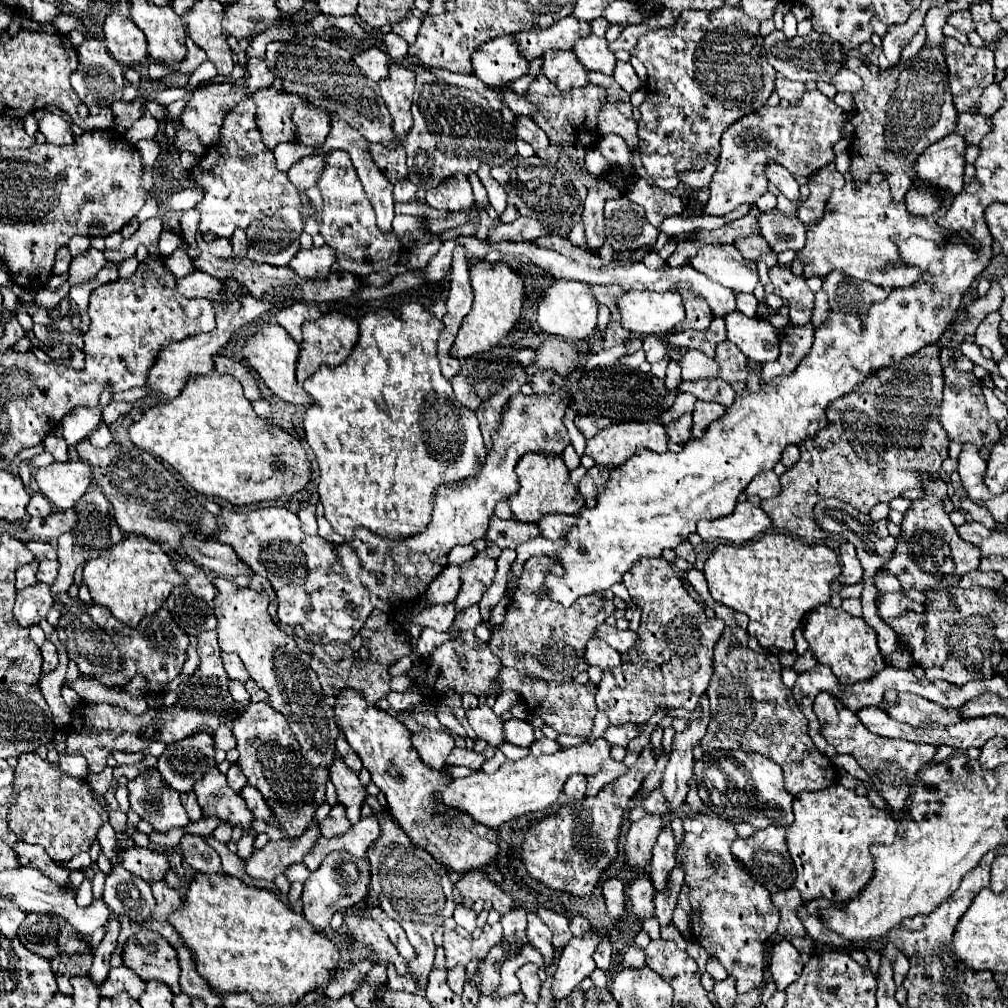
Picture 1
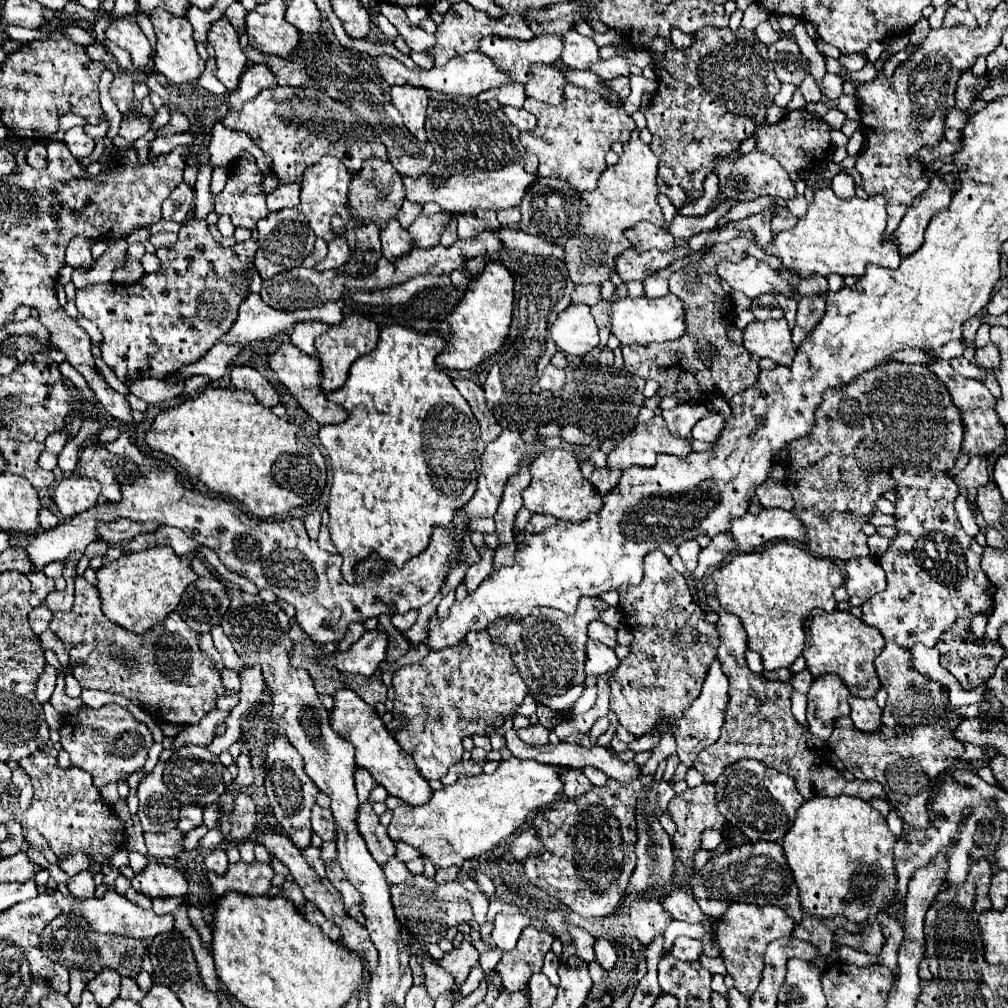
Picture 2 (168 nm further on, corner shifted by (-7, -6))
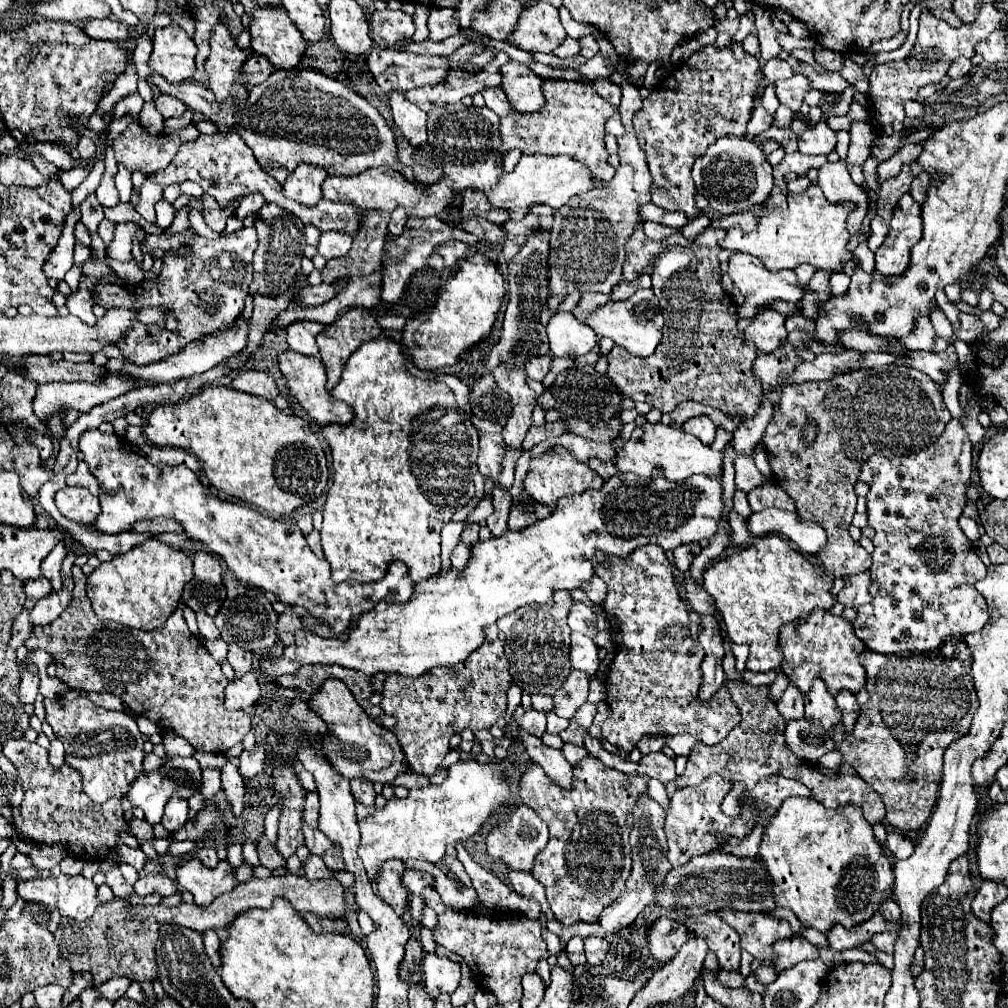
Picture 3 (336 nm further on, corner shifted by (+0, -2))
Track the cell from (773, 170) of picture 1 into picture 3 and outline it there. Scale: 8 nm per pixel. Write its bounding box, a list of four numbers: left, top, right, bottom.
[693,137,773,215]

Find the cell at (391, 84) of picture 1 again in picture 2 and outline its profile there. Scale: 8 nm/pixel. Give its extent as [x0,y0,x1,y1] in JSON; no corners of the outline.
[390,87,428,141]

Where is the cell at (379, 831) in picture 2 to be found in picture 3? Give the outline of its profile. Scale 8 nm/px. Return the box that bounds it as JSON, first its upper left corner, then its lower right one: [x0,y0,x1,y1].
[377,859,409,909]

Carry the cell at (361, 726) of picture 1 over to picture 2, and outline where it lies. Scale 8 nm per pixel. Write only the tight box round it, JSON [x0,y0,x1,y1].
[330,689,434,807]

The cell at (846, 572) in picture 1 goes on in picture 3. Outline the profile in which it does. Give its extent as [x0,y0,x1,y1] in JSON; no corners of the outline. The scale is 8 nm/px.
[837,573,871,607]

